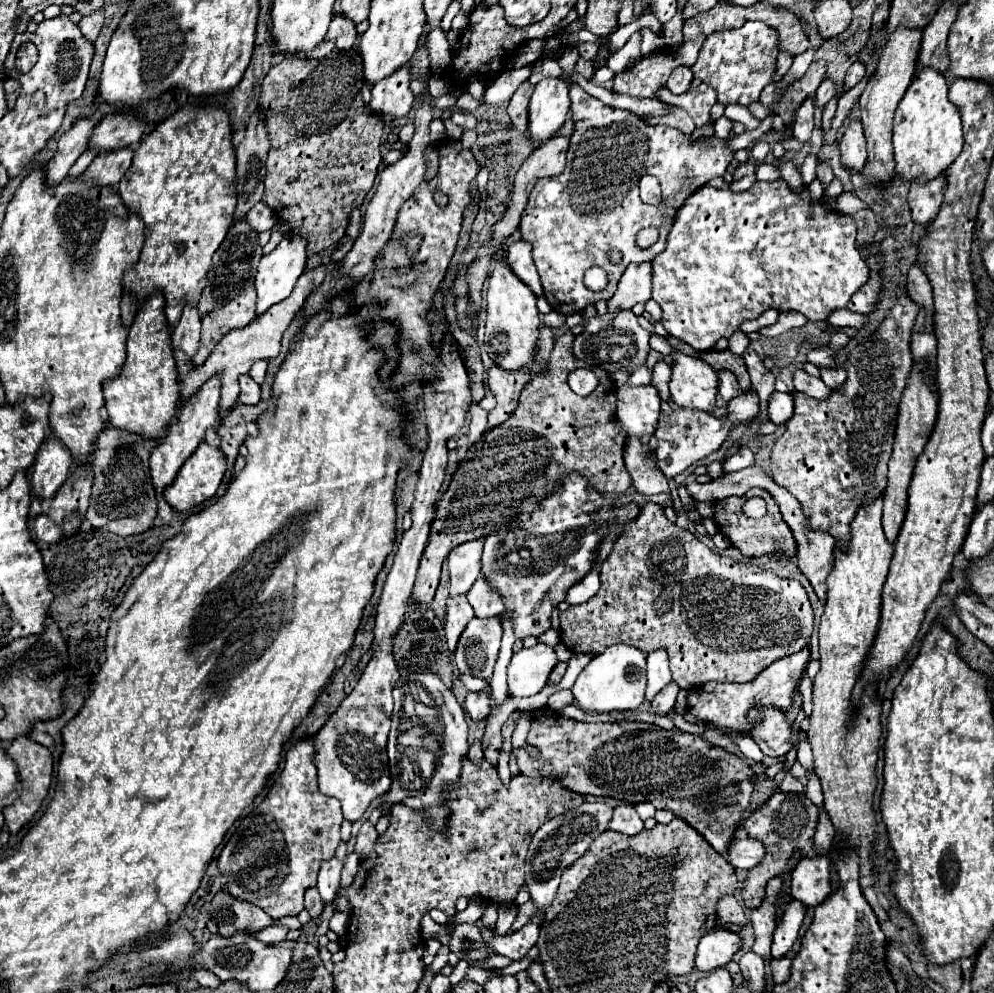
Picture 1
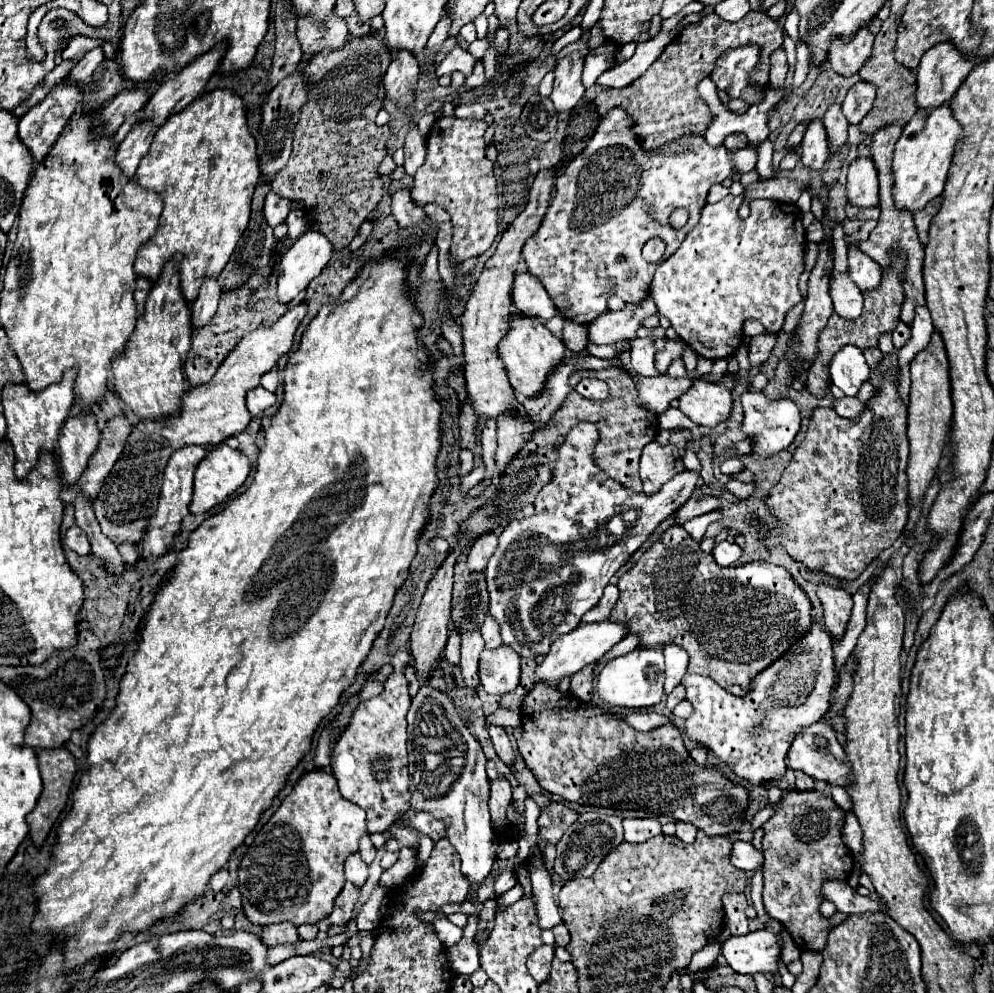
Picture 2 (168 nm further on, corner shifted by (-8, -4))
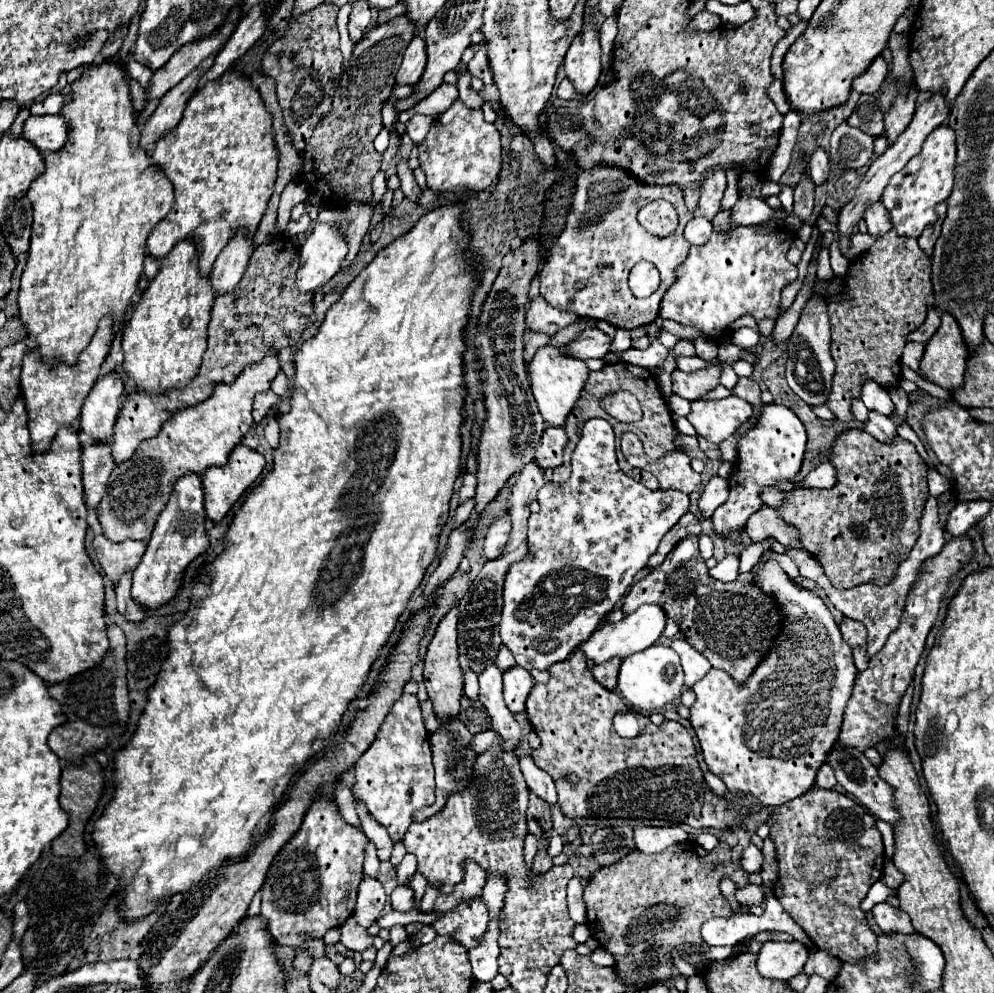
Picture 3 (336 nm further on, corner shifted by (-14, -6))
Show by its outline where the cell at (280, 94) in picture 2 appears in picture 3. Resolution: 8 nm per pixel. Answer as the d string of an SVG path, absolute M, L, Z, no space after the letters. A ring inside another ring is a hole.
M322 3L312 11L292 17L284 37L274 41L262 57L262 71L264 75L276 79L276 93L284 111L284 125L288 127L288 133L300 151L310 141L318 121L330 111L332 95L340 81L344 59L336 29L338 9L338 5Z

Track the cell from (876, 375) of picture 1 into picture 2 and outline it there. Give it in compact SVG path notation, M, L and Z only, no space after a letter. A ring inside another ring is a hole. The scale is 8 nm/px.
M898 365L892 371L884 373L884 377L880 381L880 387L874 391L874 397L864 403L864 411L858 417L854 417L852 423L844 423L844 419L838 417L832 409L816 407L812 411L812 415L810 415L810 423L808 423L808 431L806 431L804 441L794 451L794 455L792 455L790 463L786 465L780 481L770 489L770 497L766 499L766 505L770 507L772 515L776 515L782 521L782 525L784 525L784 531L782 531L782 545L784 545L784 549L794 559L798 559L800 563L804 563L806 567L810 567L812 571L824 571L826 575L836 577L836 579L856 579L884 549L888 549L898 539L898 535L906 527L906 521L908 521L908 507L906 507L908 437L906 437L906 403L904 403L904 399L898 393L898 383L900 383L898 375L900 375L900 367Z

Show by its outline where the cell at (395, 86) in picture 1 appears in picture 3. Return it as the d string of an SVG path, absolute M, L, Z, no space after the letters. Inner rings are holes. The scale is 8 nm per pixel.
M416 35L404 53L400 71L396 75L396 83L414 85L422 77L424 69L426 69L426 47L424 47L424 39Z

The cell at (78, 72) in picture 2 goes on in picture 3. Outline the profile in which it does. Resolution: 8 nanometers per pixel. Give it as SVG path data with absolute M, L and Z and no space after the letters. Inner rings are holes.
M48 95L46 99L36 101L36 103L30 107L30 113L32 113L32 115L52 115L52 113L58 113L68 99L70 99L70 95L62 95L60 99L50 99L50 95Z

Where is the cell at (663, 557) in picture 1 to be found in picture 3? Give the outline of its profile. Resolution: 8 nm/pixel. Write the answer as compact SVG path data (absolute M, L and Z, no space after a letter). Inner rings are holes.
M678 549L674 553L670 553L668 559L664 561L664 565L660 567L660 573L648 573L642 581L632 585L632 591L624 597L622 611L630 613L632 609L638 609L640 605L644 605L648 601L664 605L664 609L668 609L668 617L680 623L682 633L686 635L686 639L690 641L690 645L694 649L698 649L716 669L722 669L722 671L730 673L738 683L744 683L746 677L752 675L756 665L764 659L768 649L772 649L772 641L780 629L780 611L776 609L776 603L772 601L772 597L768 597L766 593L756 589L756 585L722 583L722 581L712 579L710 575L700 577L700 569L708 571L706 563L700 563L700 551L698 551L698 573L694 573L694 565L690 567L690 561L692 561L690 553L680 555Z

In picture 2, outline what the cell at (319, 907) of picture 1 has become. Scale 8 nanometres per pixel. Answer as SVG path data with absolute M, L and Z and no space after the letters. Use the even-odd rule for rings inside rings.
M346 883L344 889L340 891L340 895L334 899L334 911L328 915L330 923L332 925L346 925L354 915L352 907L354 907L356 899L358 899L358 889L352 883Z

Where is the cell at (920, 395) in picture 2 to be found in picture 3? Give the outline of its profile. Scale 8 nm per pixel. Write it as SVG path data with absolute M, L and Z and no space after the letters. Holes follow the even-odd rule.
M942 313L942 325L926 345L920 369L932 383L954 391L962 385L968 355L958 321L950 313Z

